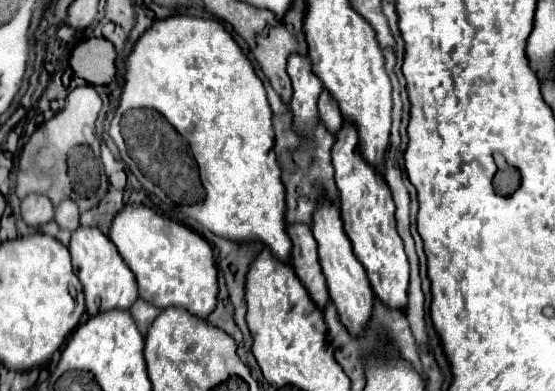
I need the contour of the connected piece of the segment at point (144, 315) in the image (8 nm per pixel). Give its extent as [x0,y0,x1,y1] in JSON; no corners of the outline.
[129,299,161,337]

